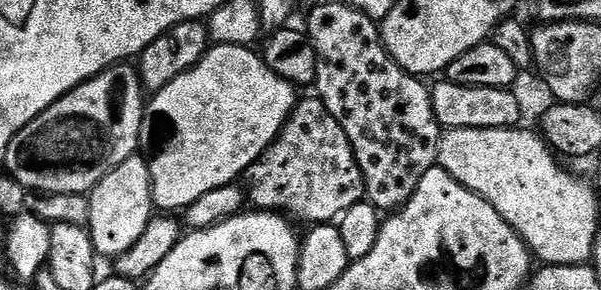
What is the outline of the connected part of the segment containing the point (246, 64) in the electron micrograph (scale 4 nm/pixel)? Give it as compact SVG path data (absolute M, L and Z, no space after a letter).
M214 44L198 65L152 94L147 113L152 120L153 117L157 120L161 142L157 145L157 154L149 161L149 170L153 180L153 203L158 210L184 211L199 199L199 195L207 195L207 191L215 191L215 187L234 184L237 176L249 170L281 134L295 104L295 86L271 71L264 56L253 51L244 45Z

